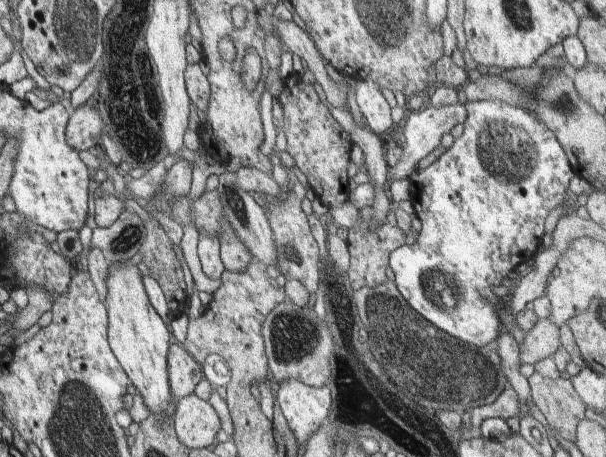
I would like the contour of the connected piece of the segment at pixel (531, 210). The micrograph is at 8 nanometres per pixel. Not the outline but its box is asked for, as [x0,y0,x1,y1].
[390,99,576,347]

